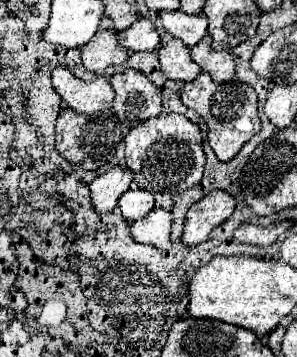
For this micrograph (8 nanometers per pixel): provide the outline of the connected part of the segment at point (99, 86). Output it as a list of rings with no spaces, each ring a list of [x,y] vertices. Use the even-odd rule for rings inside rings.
[[[58,65],[52,71],[52,85],[66,107],[84,115],[92,115],[100,109],[110,107],[114,99],[108,77],[100,75],[92,81],[82,81],[64,65]]]

